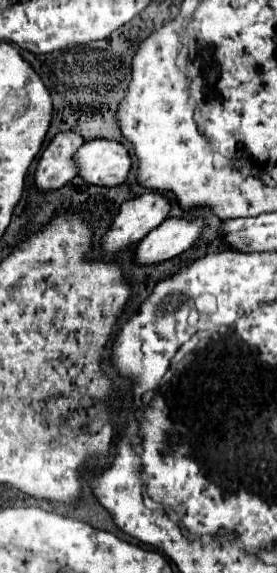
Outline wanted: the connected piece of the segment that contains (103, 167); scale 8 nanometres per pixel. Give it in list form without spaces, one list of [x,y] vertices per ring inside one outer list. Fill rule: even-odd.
[[[89,140],[75,154],[79,176],[89,184],[113,188],[127,180],[131,158],[121,142]]]

